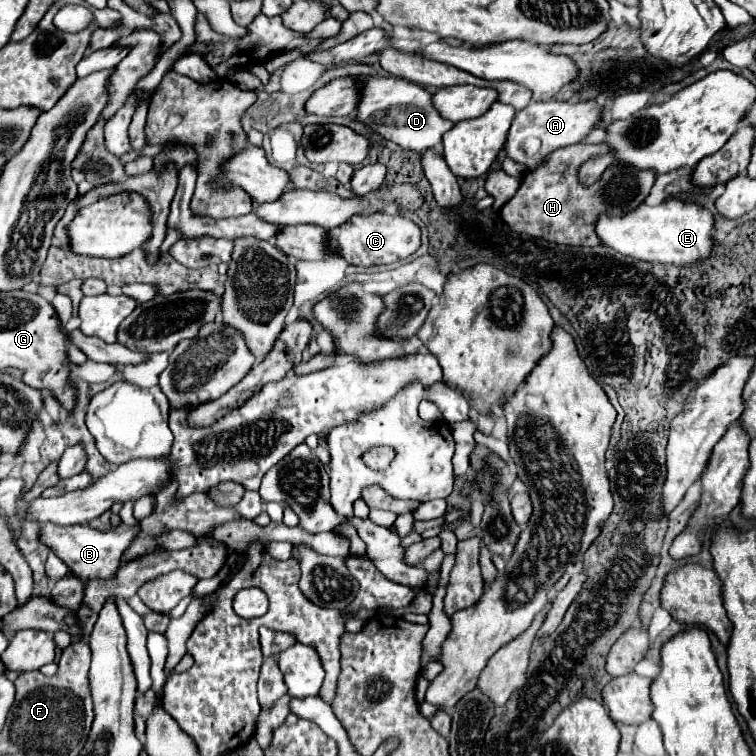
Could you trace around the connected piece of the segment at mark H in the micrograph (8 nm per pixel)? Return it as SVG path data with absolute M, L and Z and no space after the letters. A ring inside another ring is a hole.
M573 144L549 154L547 162L535 170L529 170L521 178L521 186L515 196L499 210L501 220L515 232L527 234L533 238L545 238L555 244L569 246L597 246L601 240L597 238L595 224L601 214L621 216L629 210L635 210L649 196L651 186L655 182L653 170L637 170L631 166L615 164L611 166L601 182L593 186L583 186L577 180L577 170L581 162L589 158L609 154L609 146L605 144Z

